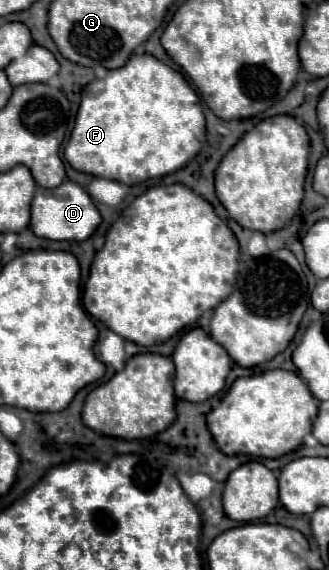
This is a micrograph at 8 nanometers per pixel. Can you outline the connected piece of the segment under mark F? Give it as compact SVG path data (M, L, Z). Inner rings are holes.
M134 54L122 68L84 88L64 156L80 172L132 186L184 168L204 142L202 106L184 76L150 54Z

